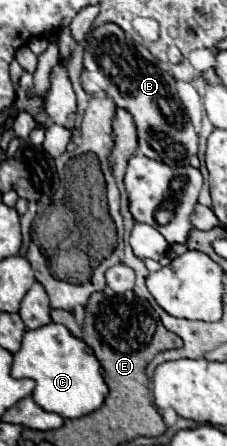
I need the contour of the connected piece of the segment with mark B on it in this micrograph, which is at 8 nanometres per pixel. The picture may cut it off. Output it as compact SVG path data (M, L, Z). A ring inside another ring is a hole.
M106 23L92 33L92 39L88 39L82 85L92 95L94 89L104 91L120 109L132 115L138 135L138 151L142 155L172 167L188 165L188 159L196 155L198 133L180 103L176 79L144 45L136 47L118 25Z

